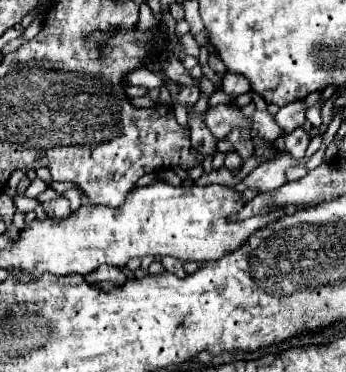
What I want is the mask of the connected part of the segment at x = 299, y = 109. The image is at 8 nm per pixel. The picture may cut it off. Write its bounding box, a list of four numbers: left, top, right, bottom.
[275,99,305,133]

